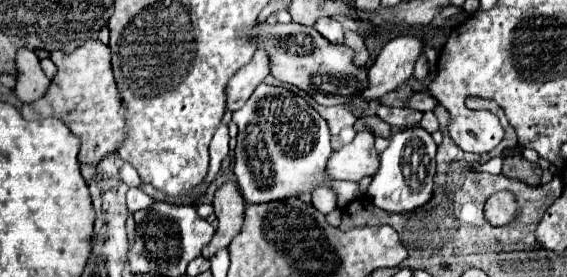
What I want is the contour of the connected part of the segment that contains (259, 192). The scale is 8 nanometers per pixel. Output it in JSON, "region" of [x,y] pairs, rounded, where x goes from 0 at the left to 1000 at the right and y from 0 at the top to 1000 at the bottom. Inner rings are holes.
{"region":[[[460,300],[436,372],[411,408],[411,437],[422,458],[411,617],[429,718],[439,740],[527,711],[531,697],[549,697],[563,668],[591,686],[594,747],[600,755],[630,715],[631,661],[594,653],[573,632],[570,603],[587,545],[580,451],[573,451],[573,430],[534,350],[503,314]]]}

